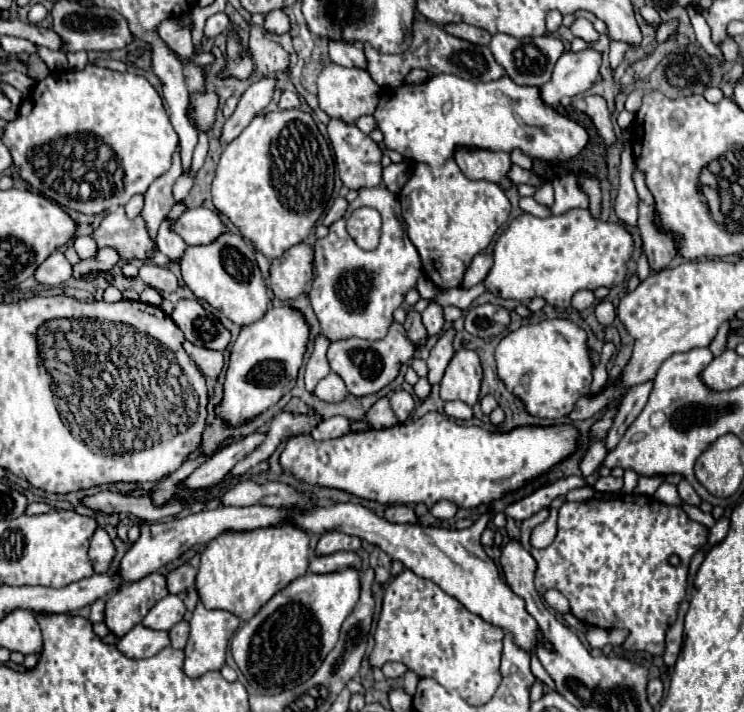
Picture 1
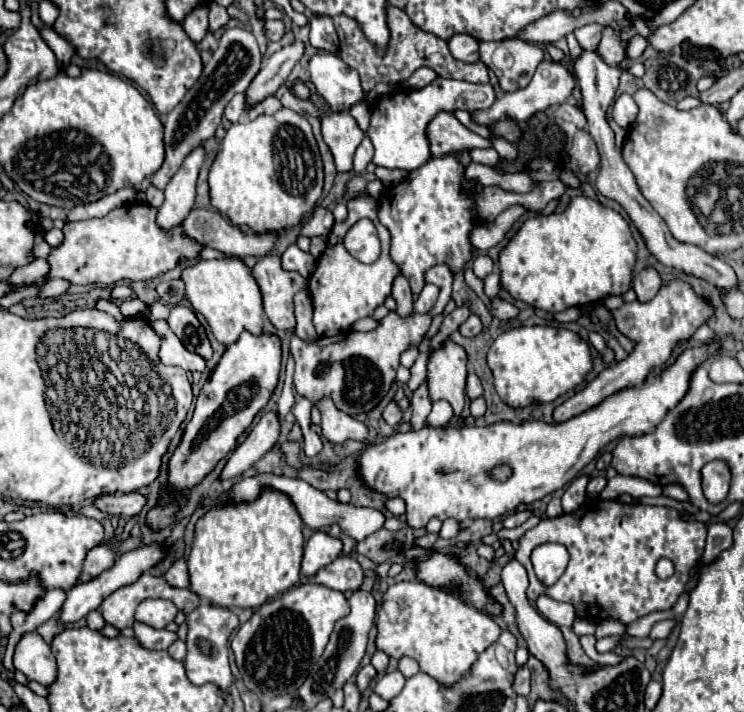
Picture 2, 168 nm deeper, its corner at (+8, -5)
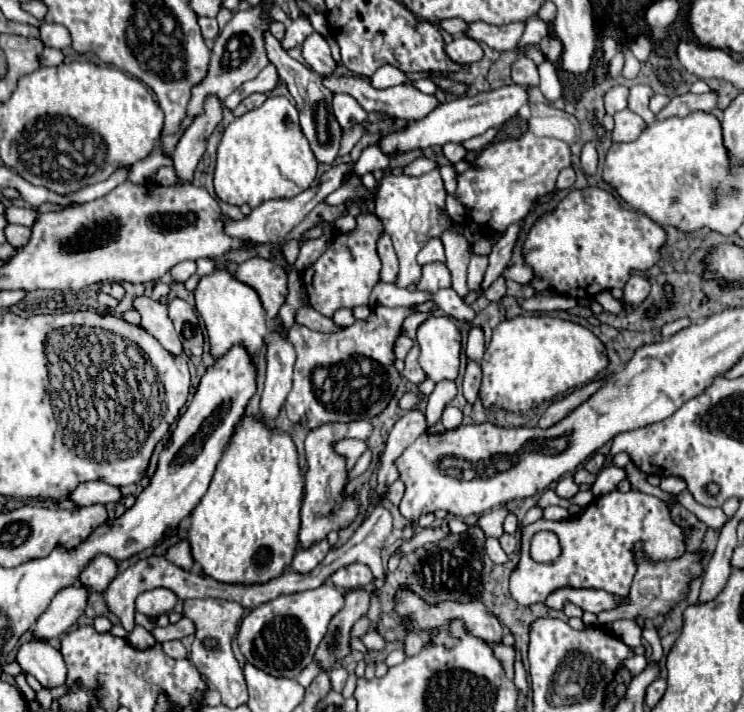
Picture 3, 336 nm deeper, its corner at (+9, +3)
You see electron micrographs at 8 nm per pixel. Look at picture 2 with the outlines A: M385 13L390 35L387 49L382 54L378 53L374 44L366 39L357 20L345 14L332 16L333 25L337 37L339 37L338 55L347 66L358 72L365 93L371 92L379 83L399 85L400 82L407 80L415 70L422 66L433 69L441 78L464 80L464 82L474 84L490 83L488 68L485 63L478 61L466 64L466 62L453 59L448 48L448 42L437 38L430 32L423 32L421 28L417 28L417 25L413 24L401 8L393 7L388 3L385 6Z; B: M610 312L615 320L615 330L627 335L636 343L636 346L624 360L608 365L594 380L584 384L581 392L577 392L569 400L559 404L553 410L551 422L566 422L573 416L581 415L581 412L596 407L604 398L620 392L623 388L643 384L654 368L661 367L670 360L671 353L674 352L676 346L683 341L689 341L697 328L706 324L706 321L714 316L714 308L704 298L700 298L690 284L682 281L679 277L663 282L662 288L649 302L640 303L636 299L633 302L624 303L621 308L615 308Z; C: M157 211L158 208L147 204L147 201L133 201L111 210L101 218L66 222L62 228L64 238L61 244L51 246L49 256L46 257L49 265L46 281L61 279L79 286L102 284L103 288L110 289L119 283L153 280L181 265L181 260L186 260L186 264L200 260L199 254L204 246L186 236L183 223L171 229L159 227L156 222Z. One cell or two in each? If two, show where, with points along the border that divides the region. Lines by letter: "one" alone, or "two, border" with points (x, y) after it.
A: one
B: one
C: one

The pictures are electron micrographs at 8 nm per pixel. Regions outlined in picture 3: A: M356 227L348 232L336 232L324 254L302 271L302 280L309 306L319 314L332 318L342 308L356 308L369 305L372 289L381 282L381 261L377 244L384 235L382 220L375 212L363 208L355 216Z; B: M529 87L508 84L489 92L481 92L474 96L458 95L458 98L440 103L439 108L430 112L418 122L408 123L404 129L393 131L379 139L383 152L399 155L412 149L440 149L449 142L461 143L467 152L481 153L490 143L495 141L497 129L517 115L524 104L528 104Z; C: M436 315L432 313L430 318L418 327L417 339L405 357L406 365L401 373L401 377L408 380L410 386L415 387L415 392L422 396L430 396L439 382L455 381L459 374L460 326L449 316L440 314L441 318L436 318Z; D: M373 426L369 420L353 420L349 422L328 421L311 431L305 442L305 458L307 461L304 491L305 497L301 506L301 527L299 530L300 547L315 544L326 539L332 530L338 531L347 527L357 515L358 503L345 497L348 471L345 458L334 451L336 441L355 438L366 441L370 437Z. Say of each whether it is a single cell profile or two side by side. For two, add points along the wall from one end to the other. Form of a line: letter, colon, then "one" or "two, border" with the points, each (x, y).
A: one
B: two, border (496, 129), (489, 128), (461, 143)
C: two, border (416, 340), (418, 344), (417, 360), (424, 376), (414, 386)
D: one

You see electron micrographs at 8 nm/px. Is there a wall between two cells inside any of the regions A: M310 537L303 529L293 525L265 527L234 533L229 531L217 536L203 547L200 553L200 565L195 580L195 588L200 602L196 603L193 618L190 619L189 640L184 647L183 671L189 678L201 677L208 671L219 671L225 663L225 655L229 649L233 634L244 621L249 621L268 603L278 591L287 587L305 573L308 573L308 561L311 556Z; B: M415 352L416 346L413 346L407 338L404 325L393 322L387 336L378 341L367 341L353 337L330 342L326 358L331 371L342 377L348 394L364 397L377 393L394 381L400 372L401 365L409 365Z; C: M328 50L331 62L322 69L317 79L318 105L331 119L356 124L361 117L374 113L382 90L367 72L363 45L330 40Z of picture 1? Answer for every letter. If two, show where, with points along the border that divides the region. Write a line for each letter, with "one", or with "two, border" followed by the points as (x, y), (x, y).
A: two, border (200, 602), (209, 609), (228, 610), (241, 622)
B: one
C: two, border (331, 62), (347, 67), (357, 66), (366, 70)

